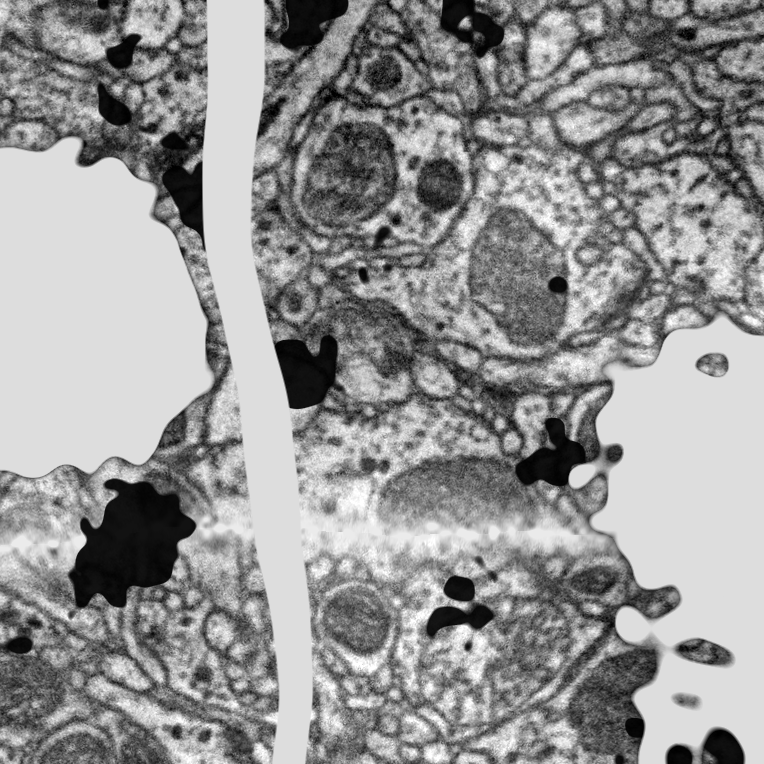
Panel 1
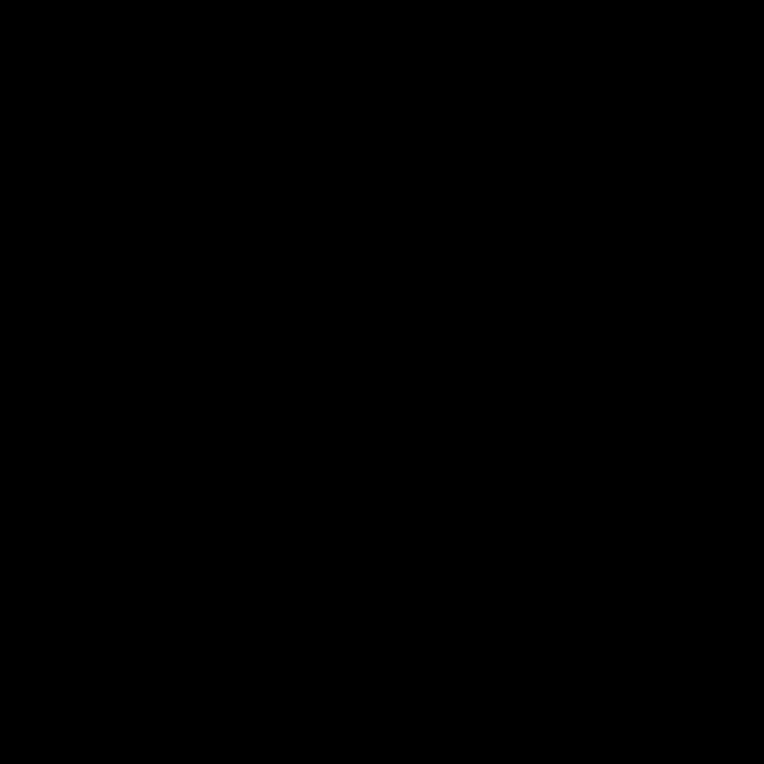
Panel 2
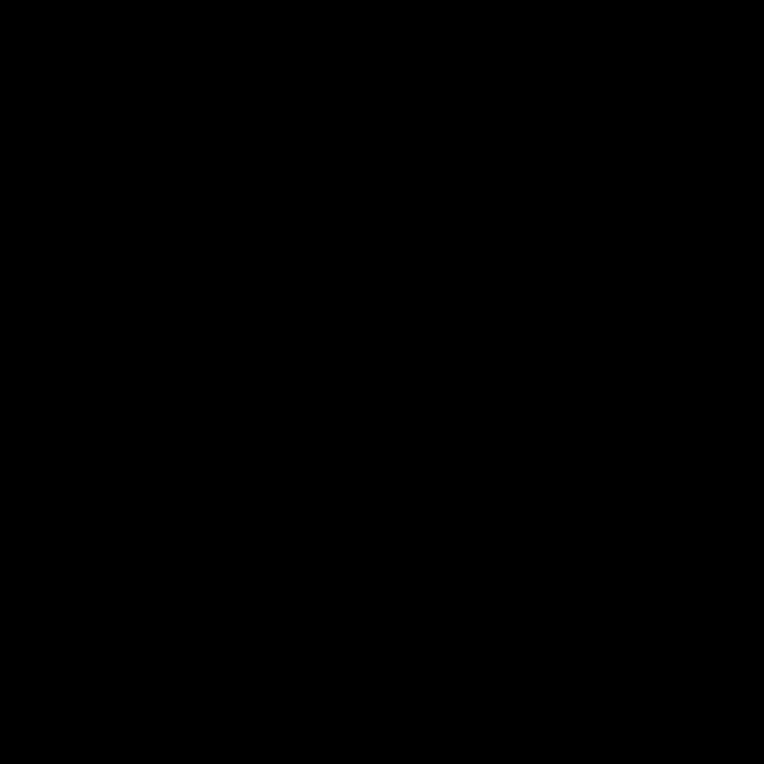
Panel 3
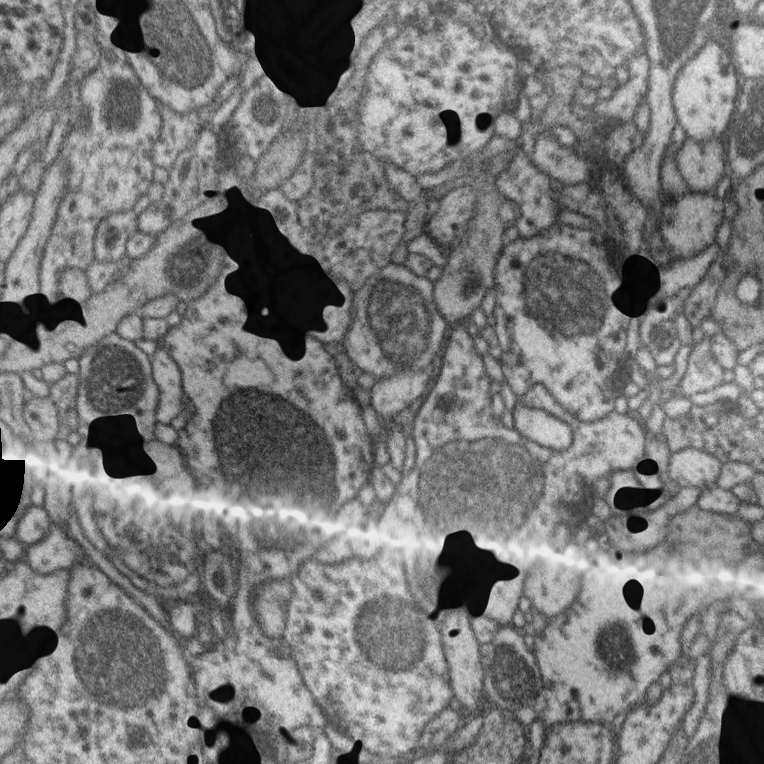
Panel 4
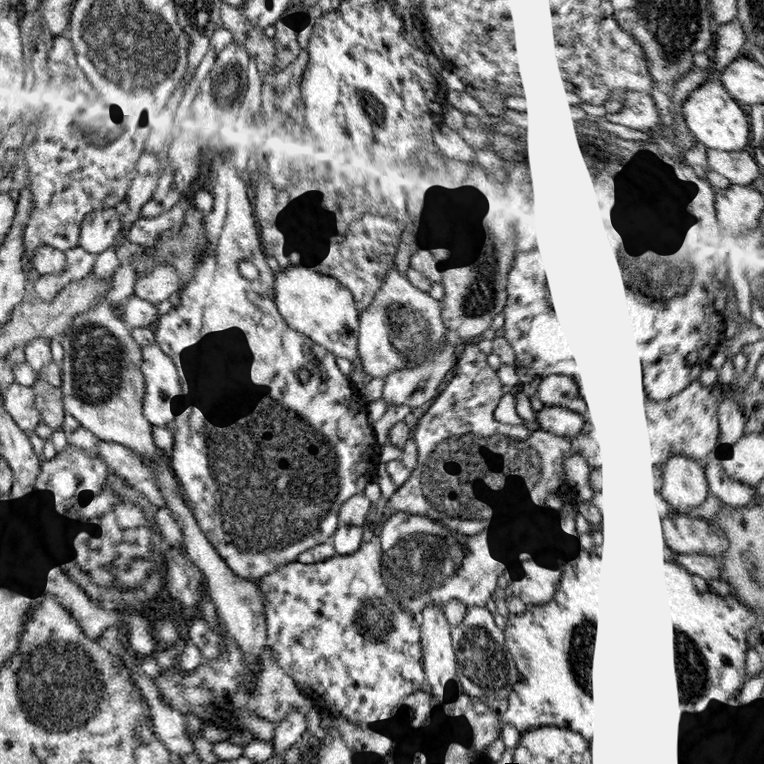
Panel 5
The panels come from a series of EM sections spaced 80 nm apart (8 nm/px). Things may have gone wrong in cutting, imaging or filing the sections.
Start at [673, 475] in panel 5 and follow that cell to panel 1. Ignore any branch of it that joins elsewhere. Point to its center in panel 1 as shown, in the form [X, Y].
[580, 124]

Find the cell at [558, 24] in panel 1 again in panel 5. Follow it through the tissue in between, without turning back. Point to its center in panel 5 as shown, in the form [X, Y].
[752, 459]

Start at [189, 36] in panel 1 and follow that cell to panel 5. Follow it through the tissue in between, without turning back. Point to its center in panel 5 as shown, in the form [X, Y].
[738, 167]

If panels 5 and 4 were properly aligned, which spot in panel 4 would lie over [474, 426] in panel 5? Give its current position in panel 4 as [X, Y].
[467, 432]

